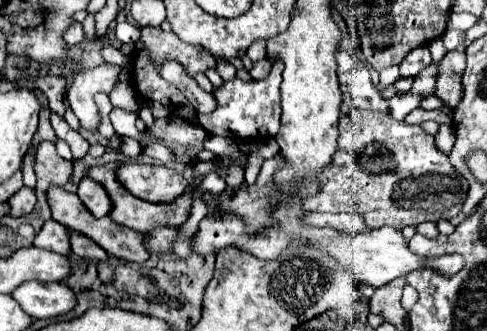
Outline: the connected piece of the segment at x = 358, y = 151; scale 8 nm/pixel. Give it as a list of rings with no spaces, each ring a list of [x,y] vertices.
[[[354,109],[352,113],[340,117],[338,149],[332,155],[330,165],[324,167],[316,175],[316,179],[320,189],[316,195],[308,195],[302,199],[304,211],[356,211],[364,217],[364,223],[370,229],[378,229],[384,225],[404,229],[406,225],[416,227],[424,221],[452,219],[460,213],[468,191],[466,179],[454,171],[448,157],[436,149],[434,137],[424,133],[422,127],[406,125],[404,121],[396,121],[386,113],[372,113],[362,109]]]

